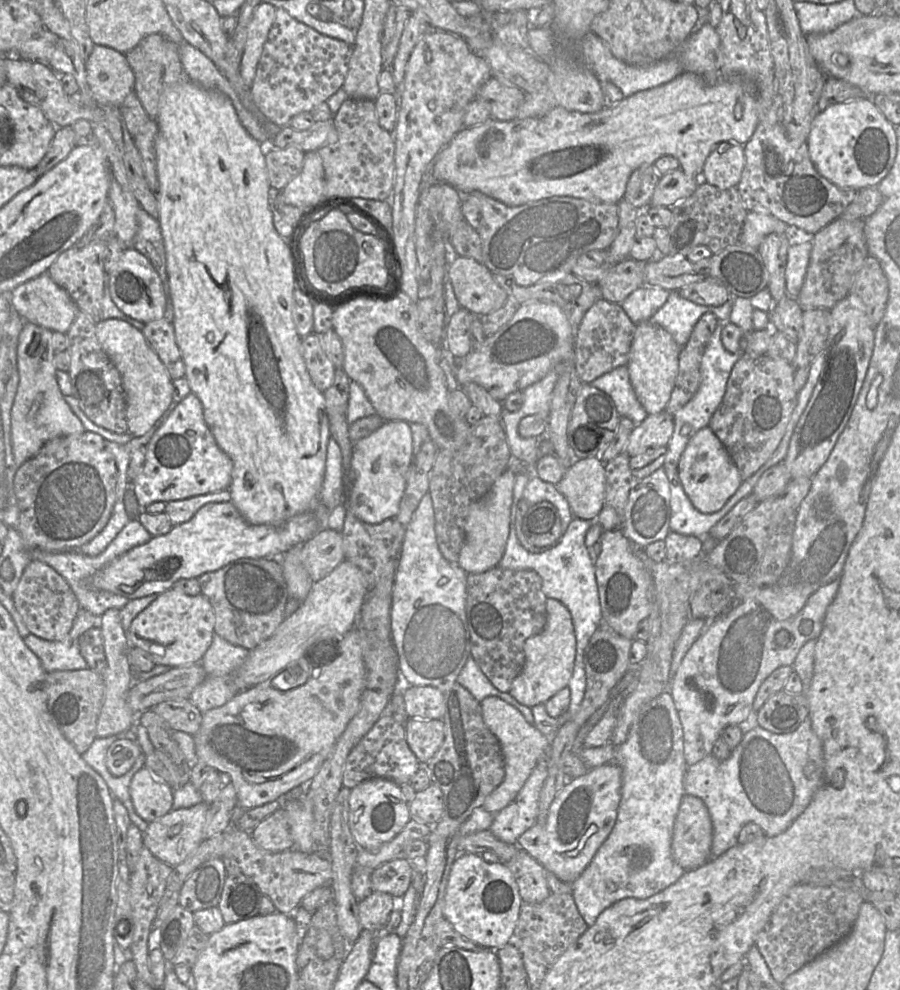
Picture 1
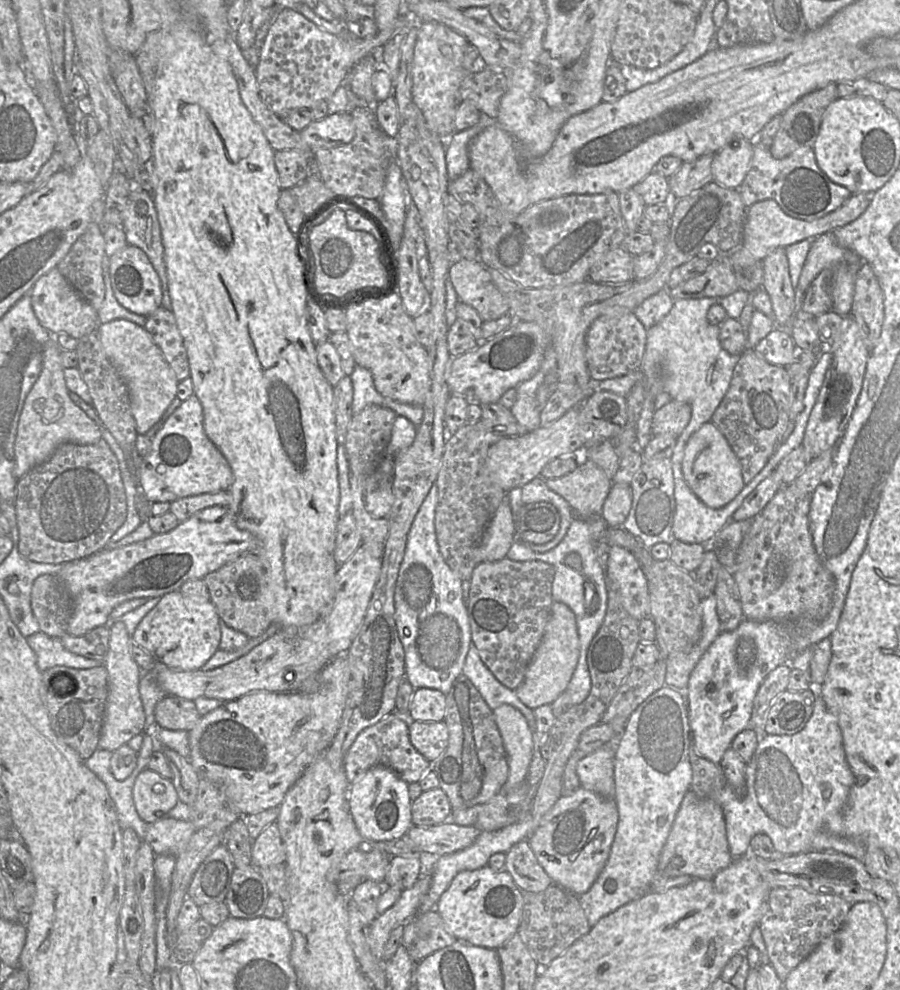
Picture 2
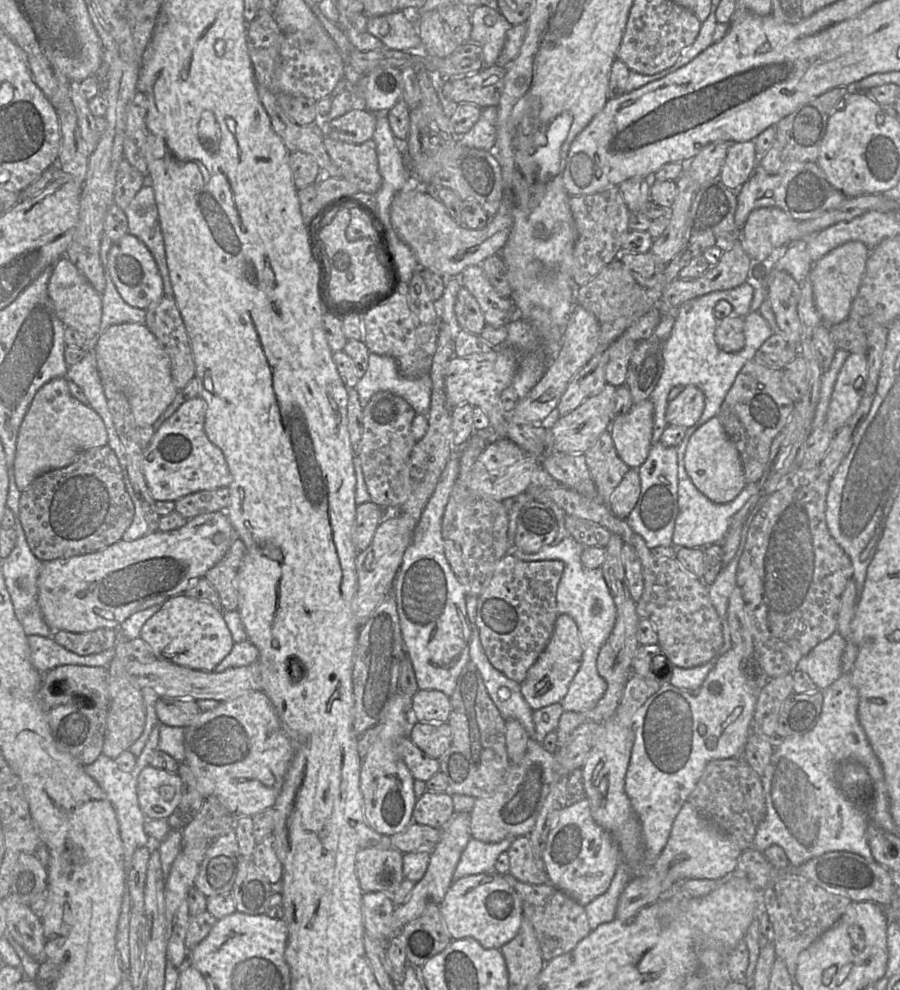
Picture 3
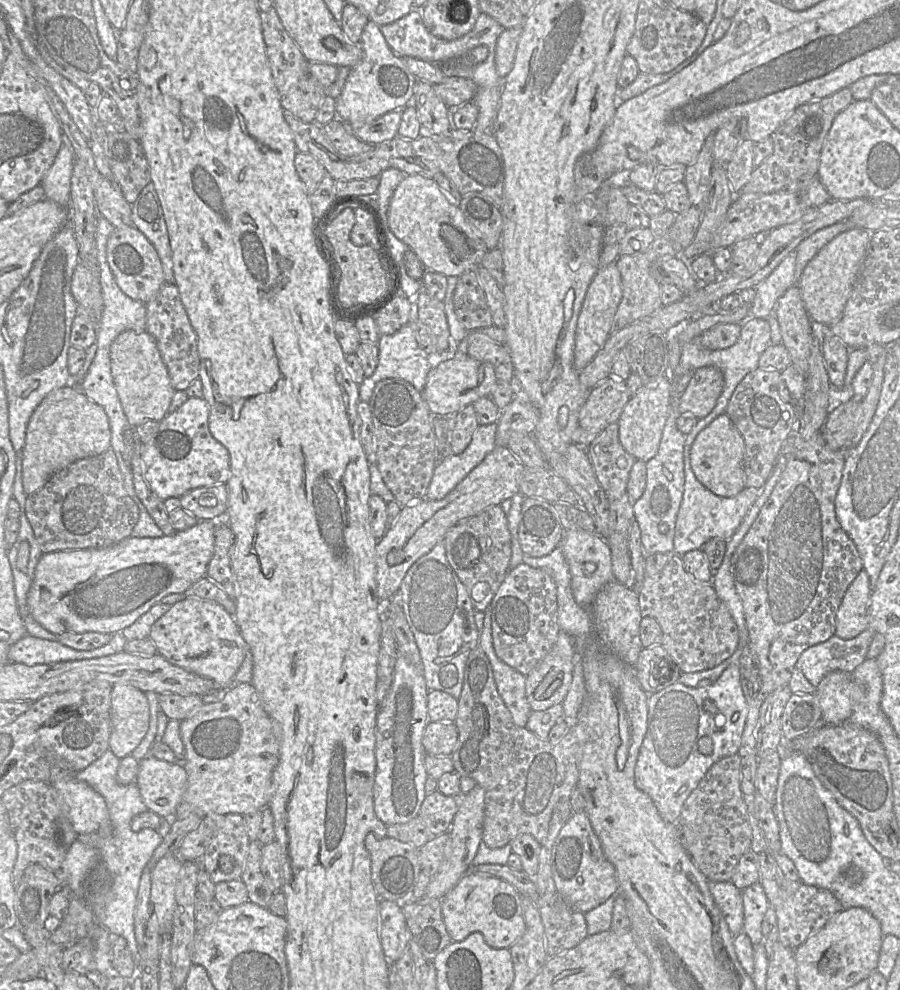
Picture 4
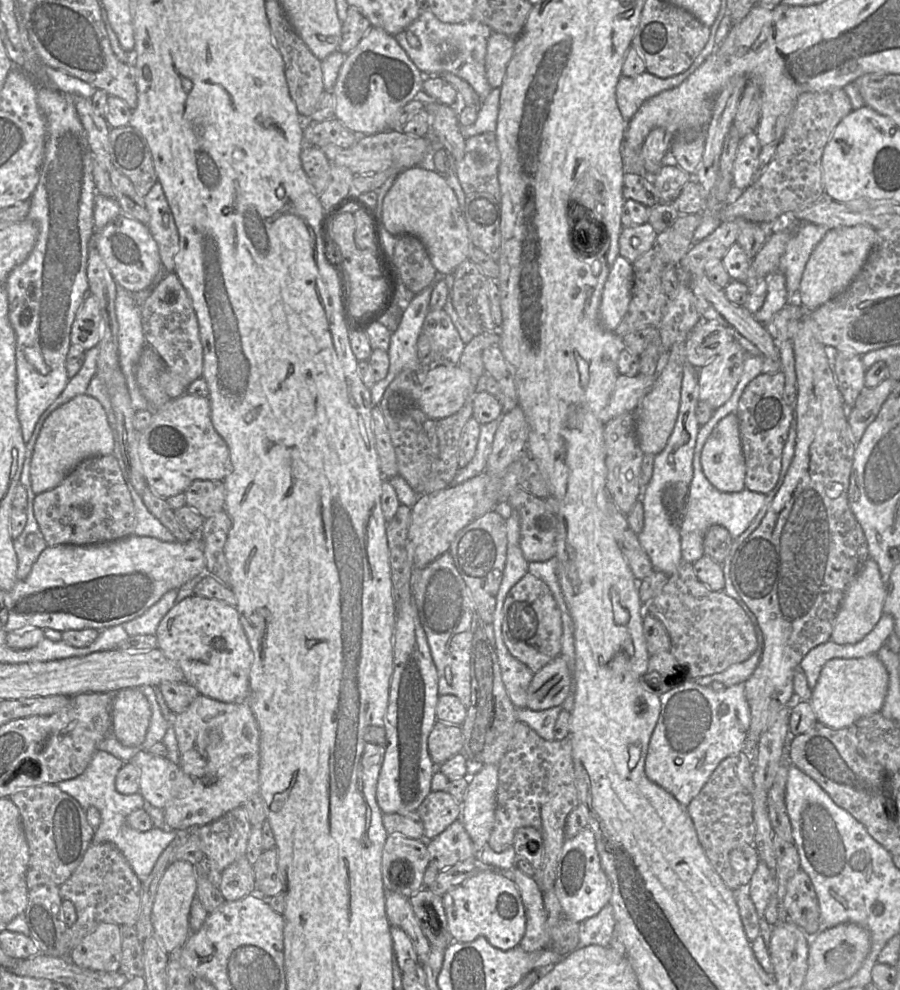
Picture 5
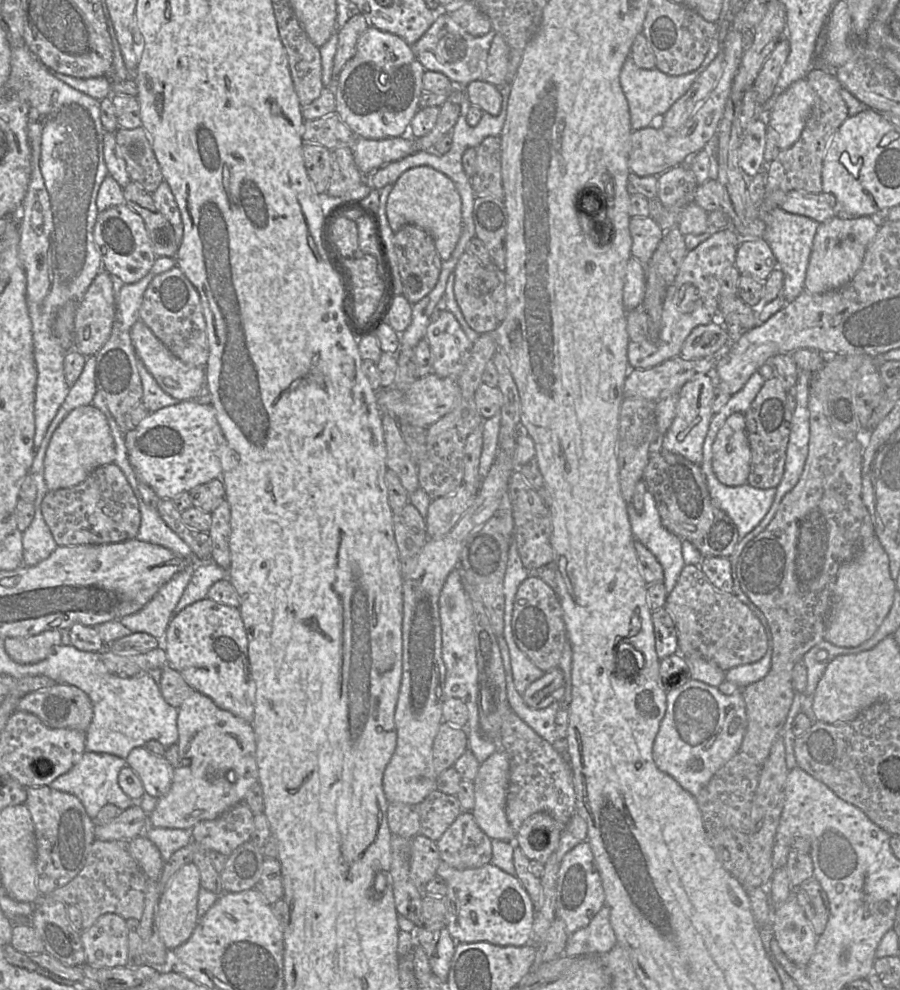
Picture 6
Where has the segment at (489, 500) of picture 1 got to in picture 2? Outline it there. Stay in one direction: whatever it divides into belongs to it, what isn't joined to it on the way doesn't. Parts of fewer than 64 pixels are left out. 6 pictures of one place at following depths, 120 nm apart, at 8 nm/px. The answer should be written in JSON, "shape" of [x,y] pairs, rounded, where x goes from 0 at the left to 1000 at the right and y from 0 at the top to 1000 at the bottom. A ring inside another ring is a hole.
{"shape":[[[561,500],[544,525],[533,549],[533,567],[556,567],[572,546],[572,527],[564,500]]]}

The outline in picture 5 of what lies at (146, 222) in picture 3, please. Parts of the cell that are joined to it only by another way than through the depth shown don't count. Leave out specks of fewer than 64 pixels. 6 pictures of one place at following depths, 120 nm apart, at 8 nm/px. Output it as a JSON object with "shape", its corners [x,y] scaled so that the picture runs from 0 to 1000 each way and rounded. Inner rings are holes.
{"shape":[[[174,183],[167,193],[160,198],[161,209],[166,215],[166,224],[163,229],[170,238],[172,244],[176,248],[176,254],[179,262],[179,271],[174,278],[172,279],[170,285],[166,290],[159,292],[154,295],[147,296],[151,307],[154,310],[158,310],[161,303],[166,300],[169,293],[173,288],[186,278],[186,276],[193,275],[194,272],[194,258],[199,251],[199,237],[194,227],[194,223],[190,214],[190,211],[187,207],[186,201],[183,199],[180,187]]]}

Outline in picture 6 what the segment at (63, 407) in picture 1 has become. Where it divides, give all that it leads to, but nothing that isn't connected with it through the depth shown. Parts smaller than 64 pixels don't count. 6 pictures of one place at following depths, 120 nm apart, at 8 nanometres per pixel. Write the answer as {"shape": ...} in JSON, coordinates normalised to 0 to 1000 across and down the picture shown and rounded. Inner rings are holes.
{"shape":[[[104,409],[80,414],[60,435],[49,462],[49,485],[54,496],[91,488],[106,474],[128,466],[128,446],[117,418]]]}

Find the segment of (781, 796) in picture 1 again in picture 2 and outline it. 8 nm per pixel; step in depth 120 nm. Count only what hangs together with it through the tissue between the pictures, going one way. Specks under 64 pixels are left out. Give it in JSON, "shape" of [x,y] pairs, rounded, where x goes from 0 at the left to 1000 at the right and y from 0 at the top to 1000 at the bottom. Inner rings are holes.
{"shape":[[[912,702],[907,704],[907,708],[904,710],[904,716],[901,724],[896,730],[894,734],[881,742],[859,742],[853,741],[848,735],[839,735],[838,738],[841,740],[843,745],[843,749],[841,756],[833,767],[832,770],[829,771],[829,794],[830,794],[830,802],[827,805],[820,805],[812,794],[807,792],[807,794],[798,800],[798,807],[793,808],[797,810],[802,816],[806,834],[807,834],[807,842],[808,848],[810,853],[811,862],[814,867],[821,867],[828,864],[833,863],[833,849],[836,845],[840,842],[847,841],[851,842],[858,848],[860,858],[864,862],[864,864],[881,864],[894,861],[908,861],[908,860],[917,860],[917,859],[928,859],[930,861],[940,863],[953,869],[960,869],[962,854],[951,847],[942,846],[936,843],[936,820],[940,813],[944,796],[950,790],[950,785],[948,780],[940,768],[939,759],[937,755],[937,744],[936,739],[931,731],[931,727],[929,723],[923,720]]]}

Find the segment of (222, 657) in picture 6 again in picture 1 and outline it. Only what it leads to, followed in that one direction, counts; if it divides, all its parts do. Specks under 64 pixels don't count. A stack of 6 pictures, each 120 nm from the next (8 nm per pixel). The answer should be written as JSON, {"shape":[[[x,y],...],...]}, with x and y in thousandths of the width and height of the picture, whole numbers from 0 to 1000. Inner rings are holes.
{"shape":[[[189,594],[177,600],[146,628],[141,636],[144,652],[166,661],[172,671],[189,675],[222,670],[238,642],[239,620],[224,600],[209,601]]]}

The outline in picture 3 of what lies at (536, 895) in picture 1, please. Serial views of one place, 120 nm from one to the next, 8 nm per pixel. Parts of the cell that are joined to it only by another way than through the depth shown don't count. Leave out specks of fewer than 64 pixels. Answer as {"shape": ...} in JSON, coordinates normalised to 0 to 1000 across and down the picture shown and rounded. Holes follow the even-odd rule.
{"shape":[[[587,844],[574,845],[566,858],[566,883],[572,888],[592,894],[600,894],[609,891],[604,877],[596,873],[590,852]]]}

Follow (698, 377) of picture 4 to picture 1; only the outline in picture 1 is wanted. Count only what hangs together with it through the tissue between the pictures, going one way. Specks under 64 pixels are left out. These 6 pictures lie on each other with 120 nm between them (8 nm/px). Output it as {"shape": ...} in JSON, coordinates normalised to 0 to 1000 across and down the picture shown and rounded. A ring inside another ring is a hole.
{"shape":[[[741,415],[720,419],[702,434],[694,457],[699,462],[717,457],[721,453],[739,452],[749,435],[749,420]]]}

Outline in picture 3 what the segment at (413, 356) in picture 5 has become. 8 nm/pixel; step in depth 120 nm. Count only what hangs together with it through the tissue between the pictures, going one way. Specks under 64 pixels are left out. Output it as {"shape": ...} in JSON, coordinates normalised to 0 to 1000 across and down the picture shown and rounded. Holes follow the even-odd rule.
{"shape":[[[410,358],[406,378],[394,390],[399,405],[404,411],[421,395],[430,395],[448,402],[462,418],[474,419],[479,406],[480,387],[477,379],[463,382],[448,380],[438,362]]]}

